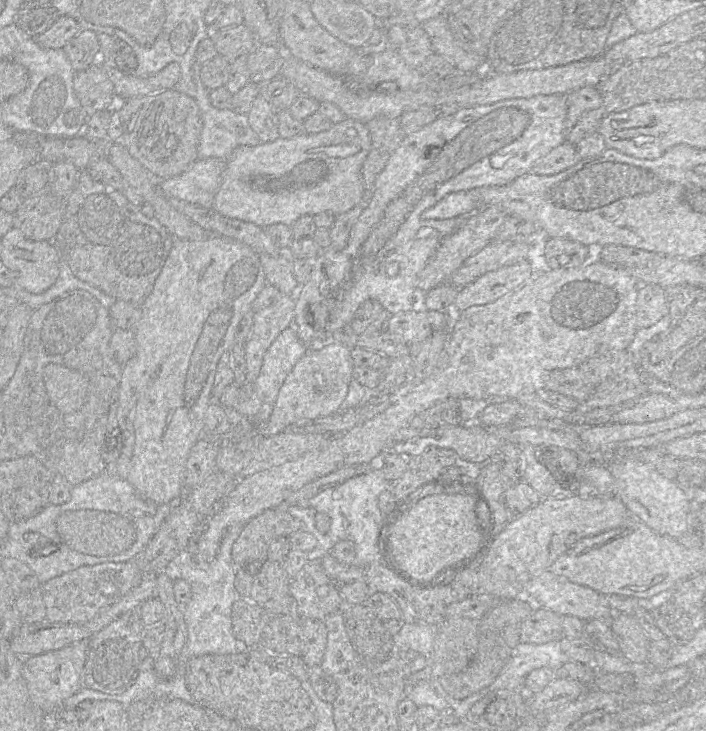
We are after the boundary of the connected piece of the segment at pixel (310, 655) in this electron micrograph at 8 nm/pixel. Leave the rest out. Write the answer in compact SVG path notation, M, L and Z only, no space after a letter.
M314 618L300 619L304 647L301 657L309 666L320 666L327 645L327 628L323 620Z

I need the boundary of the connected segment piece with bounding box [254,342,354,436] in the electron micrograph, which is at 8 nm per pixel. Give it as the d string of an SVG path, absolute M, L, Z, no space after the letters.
M333 342L317 350L308 350L286 377L268 421L254 428L254 432L272 436L297 421L316 419L339 411L353 379L353 368L350 349L340 343Z

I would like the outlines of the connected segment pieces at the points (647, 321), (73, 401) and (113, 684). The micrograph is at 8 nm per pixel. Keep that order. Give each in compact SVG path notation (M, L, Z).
M656 284L640 285L636 307L638 329L656 324L668 315L669 311L669 302L664 288Z
M48 364L43 379L51 403L64 414L78 411L88 395L88 379L82 373L59 364Z
M136 606L111 621L103 629L88 639L87 657L81 677L81 687L86 687L109 694L119 694L126 690L134 681L140 667L139 650L145 625L141 619L141 607Z

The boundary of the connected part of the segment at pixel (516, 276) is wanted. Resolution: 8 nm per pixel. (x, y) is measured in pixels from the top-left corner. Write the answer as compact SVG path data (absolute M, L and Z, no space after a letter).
M527 259L487 272L474 282L459 289L454 303L456 309L454 312L460 313L474 305L499 301L532 275L533 271Z

